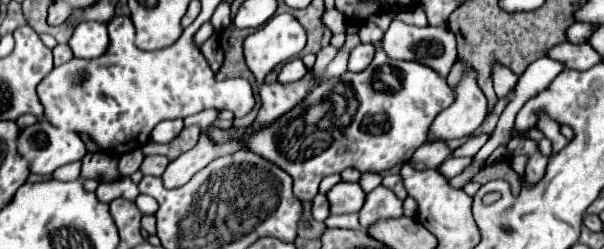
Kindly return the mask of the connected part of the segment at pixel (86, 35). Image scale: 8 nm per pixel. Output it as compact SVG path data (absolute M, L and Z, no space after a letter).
M82 22L76 30L74 36L70 38L70 48L76 58L100 58L106 54L110 46L110 36L104 24L100 22Z

